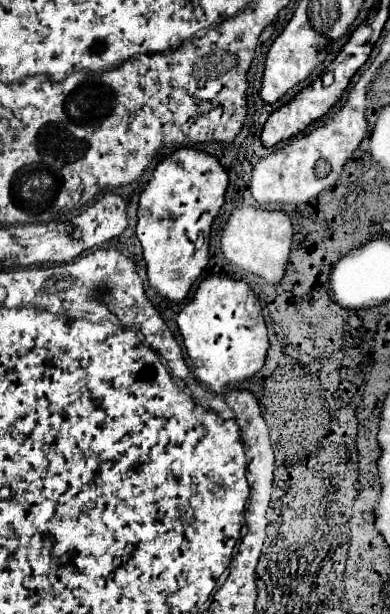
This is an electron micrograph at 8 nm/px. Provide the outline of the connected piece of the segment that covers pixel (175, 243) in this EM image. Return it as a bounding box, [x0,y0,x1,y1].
[136,149,228,303]

